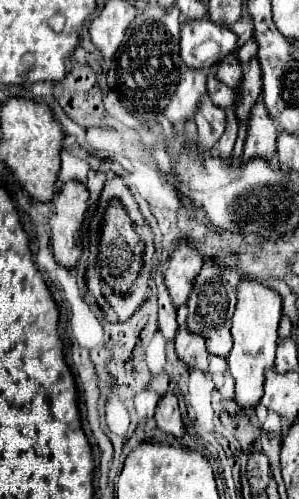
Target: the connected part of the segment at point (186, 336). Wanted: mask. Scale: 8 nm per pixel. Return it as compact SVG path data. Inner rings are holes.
M180 326L178 334L176 334L176 354L186 366L200 370L200 372L208 372L206 344L204 344L202 336L190 334L186 330L186 326Z

